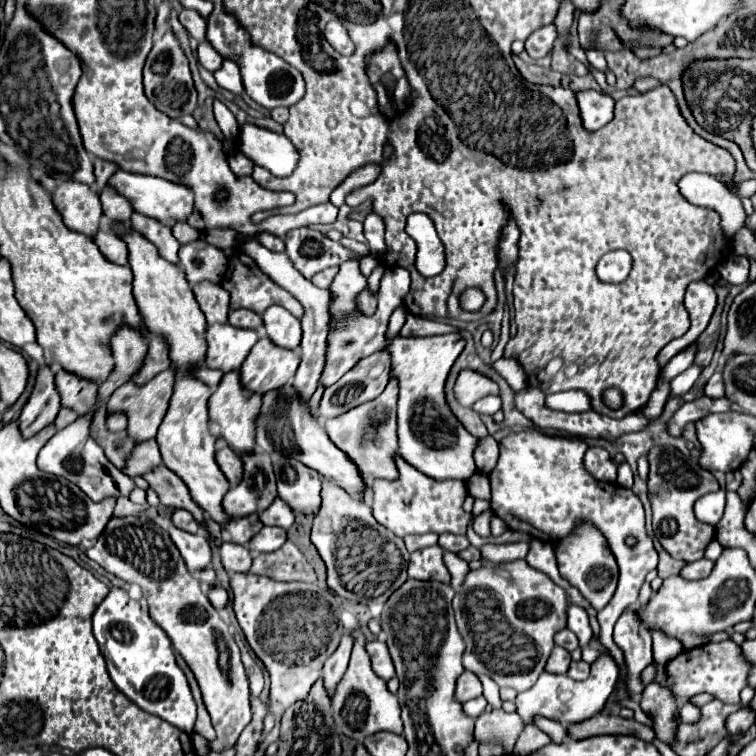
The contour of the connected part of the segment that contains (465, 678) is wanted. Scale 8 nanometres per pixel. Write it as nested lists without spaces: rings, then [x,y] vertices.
[[[463,672],[459,678],[457,678],[457,688],[455,688],[455,700],[459,700],[459,704],[465,704],[467,700],[473,700],[473,698],[479,698],[483,694],[483,688],[481,688],[481,682],[475,674],[471,672]]]

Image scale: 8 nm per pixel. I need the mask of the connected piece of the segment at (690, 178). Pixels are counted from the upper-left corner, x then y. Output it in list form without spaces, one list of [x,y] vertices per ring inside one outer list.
[[[689,172],[679,180],[681,194],[697,206],[707,206],[719,212],[723,232],[727,232],[727,240],[743,228],[745,210],[737,196],[733,196],[723,182],[715,180],[715,176],[707,176],[705,172]]]

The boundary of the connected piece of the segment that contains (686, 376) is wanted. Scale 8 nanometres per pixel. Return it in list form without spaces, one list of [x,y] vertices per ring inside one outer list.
[[[693,364],[693,366],[687,368],[683,374],[679,374],[677,378],[673,378],[673,380],[671,380],[671,398],[683,396],[683,394],[695,384],[695,380],[699,378],[699,374],[701,374],[701,366]]]

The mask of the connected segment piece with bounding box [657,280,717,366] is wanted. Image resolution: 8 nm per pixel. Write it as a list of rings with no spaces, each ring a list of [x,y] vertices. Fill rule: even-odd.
[[[697,280],[697,282],[691,282],[687,286],[685,308],[687,308],[689,318],[691,318],[691,328],[681,338],[675,338],[667,346],[661,348],[661,352],[657,356],[661,366],[667,364],[667,360],[673,358],[677,352],[681,352],[683,348],[687,348],[689,344],[693,344],[697,340],[697,336],[707,328],[709,318],[711,318],[711,314],[715,310],[715,304],[717,304],[715,290],[705,280]]]

